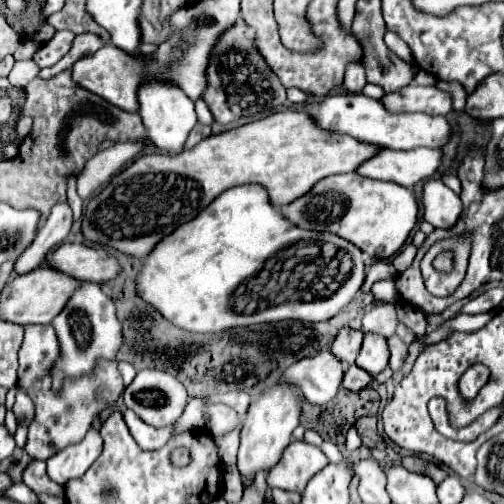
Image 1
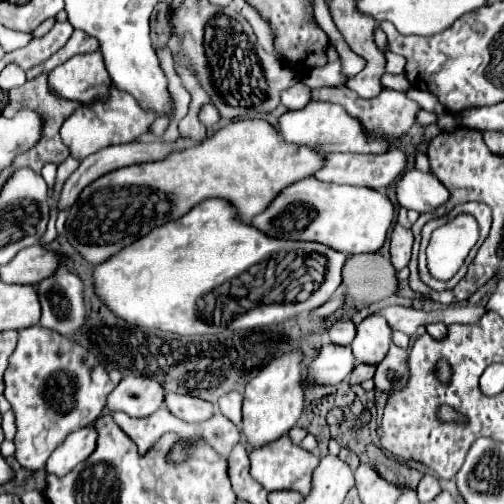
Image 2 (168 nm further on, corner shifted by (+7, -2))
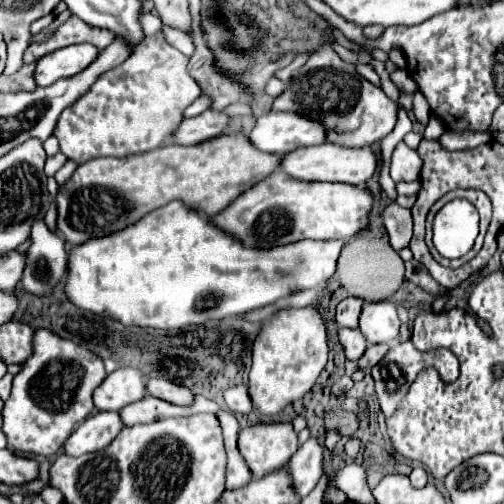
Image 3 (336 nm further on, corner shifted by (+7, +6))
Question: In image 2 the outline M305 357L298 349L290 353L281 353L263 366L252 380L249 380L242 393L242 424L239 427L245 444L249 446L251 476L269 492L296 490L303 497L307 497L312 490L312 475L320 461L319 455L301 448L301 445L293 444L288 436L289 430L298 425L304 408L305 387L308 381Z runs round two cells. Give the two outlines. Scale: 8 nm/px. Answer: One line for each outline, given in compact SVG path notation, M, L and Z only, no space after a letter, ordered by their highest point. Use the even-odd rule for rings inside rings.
M300 350L281 353L274 357L259 373L249 380L242 393L242 424L239 429L249 448L265 446L288 434L298 425L304 408L305 387L307 383L306 356Z
M288 434L265 446L249 448L248 455L251 476L267 491L296 490L303 497L311 492L312 475L319 465L320 456L301 448L301 445L293 444Z

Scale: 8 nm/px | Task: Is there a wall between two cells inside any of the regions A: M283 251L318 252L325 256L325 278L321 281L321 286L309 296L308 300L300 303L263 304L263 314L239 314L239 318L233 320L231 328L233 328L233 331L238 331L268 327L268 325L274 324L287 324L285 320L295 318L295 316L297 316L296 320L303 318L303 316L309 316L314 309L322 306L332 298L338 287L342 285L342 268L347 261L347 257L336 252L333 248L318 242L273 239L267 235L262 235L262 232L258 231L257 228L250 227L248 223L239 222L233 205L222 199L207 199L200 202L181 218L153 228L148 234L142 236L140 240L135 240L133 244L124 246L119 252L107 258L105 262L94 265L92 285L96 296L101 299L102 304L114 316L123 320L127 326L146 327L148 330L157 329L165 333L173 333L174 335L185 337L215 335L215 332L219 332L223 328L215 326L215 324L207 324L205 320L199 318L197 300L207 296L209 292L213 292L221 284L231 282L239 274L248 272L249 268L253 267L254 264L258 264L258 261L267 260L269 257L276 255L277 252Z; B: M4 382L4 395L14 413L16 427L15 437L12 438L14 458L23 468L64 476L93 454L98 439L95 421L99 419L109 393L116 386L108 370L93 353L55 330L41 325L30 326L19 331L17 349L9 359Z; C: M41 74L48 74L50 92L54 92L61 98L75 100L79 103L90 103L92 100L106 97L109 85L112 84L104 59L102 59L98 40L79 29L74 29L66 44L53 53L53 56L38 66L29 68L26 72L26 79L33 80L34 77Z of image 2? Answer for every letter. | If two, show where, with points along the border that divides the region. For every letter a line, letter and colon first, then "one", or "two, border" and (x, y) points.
A: one
B: two, border (93, 425), (87, 425), (73, 431), (50, 454), (44, 469)
C: two, border (99, 51), (75, 54), (57, 65), (48, 75)

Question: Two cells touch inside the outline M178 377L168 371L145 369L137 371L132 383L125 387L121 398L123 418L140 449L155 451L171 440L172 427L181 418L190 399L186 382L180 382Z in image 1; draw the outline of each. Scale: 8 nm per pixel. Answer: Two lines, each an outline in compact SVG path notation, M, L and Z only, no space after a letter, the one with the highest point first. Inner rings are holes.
M145 369L137 371L132 383L130 383L121 398L125 409L133 410L144 421L157 429L167 429L174 427L175 423L181 418L182 413L188 405L190 399L187 392L186 382L178 380L178 374L168 371Z
M122 408L122 411L128 431L130 431L132 438L134 438L136 445L140 446L140 449L155 451L171 440L172 428L154 428L149 424L145 424L133 410Z

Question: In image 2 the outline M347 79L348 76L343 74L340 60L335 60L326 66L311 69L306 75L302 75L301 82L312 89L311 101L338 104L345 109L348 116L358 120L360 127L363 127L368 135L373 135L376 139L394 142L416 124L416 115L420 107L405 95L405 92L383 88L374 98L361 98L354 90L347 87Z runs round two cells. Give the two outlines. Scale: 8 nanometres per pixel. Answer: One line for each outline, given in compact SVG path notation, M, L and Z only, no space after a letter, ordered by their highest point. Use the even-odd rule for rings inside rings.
M335 60L326 66L311 69L306 75L302 75L301 82L309 88L322 86L346 85L348 76L343 74L340 60Z
M347 85L322 86L311 90L311 101L330 102L343 107L348 116L358 120L360 127L366 130L368 135L373 135L376 139L396 141L411 126L416 124L416 115L420 107L413 102L405 92L393 90L391 88L382 89L378 96L374 98L361 98L358 94L347 87Z

